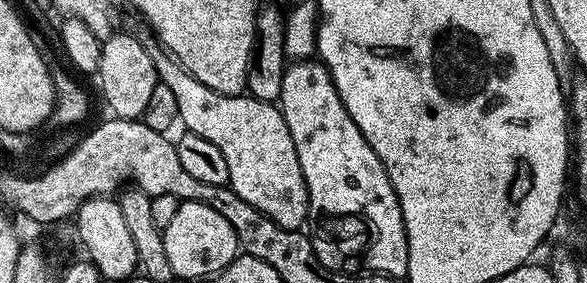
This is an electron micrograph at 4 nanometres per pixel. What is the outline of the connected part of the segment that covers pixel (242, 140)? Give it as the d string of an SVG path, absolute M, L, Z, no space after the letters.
M148 30L138 31L136 38L147 50L151 62L157 71L160 83L170 88L175 102L179 102L178 121L185 132L194 132L199 138L207 138L211 146L219 146L219 154L223 154L223 162L227 162L229 187L243 198L243 202L251 202L255 210L259 210L267 218L271 218L279 226L300 229L309 215L309 195L303 178L303 170L299 166L299 154L295 154L295 142L291 142L291 130L287 130L287 122L283 118L280 107L276 103L268 104L248 94L228 96L211 90L211 86L203 86L199 78L191 75L177 60L173 59L161 46L160 40Z

